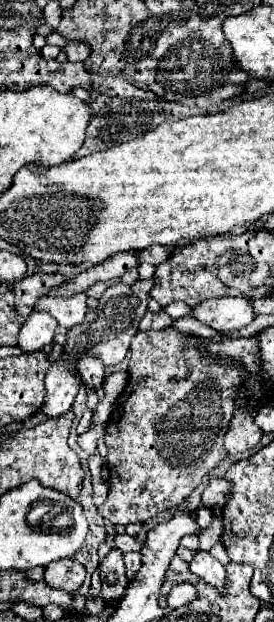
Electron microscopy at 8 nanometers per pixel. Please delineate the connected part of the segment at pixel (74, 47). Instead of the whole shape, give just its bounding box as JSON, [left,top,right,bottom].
[62,41,90,61]

